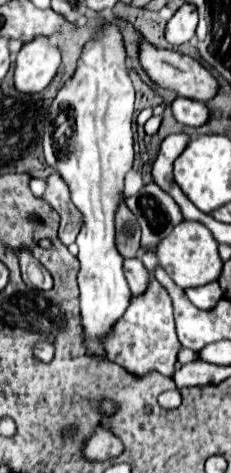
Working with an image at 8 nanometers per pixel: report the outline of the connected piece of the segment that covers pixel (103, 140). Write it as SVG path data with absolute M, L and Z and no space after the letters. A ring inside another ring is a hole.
M115 22L105 24L101 32L89 40L81 52L77 70L73 78L59 90L57 98L51 104L51 112L45 120L45 134L43 134L43 148L45 158L49 166L57 166L57 172L63 176L63 180L71 188L71 200L77 206L77 210L83 214L83 226L77 236L79 246L79 290L81 290L81 326L83 326L83 340L87 356L107 360L103 340L113 330L113 324L125 314L125 308L129 308L129 298L133 298L131 288L123 274L123 256L115 248L115 210L123 198L123 178L133 166L133 132L131 132L131 116L133 116L133 102L135 102L135 88L129 78L127 70L127 52L123 44L123 34ZM67 114L67 118L73 118L71 124L71 136L67 142L61 142L61 128L59 128L59 116Z

